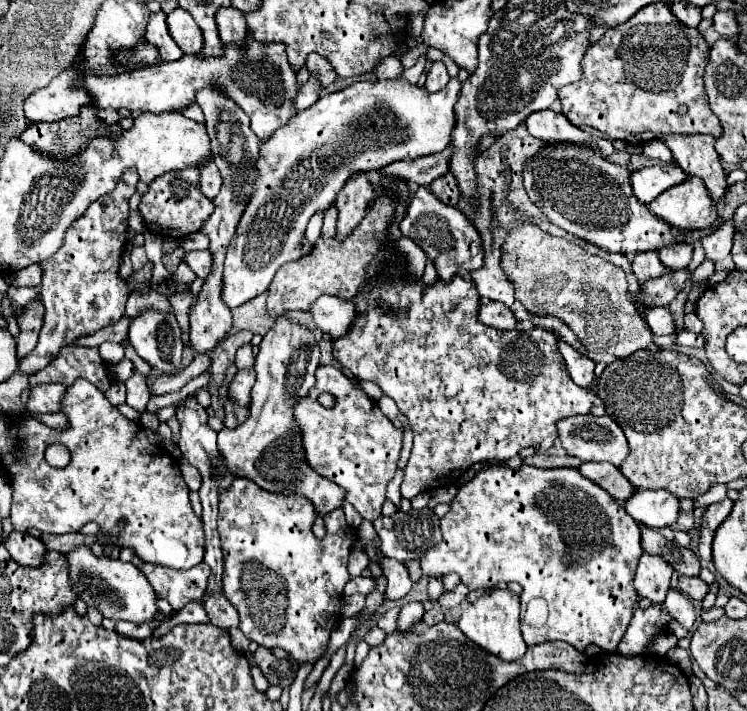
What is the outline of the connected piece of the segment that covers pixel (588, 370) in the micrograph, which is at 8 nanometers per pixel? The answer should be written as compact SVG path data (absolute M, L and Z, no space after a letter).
M554 334L558 340L558 348L562 358L566 360L566 368L570 372L570 378L578 384L578 386L590 386L594 382L594 362L580 354L576 348L572 348L570 344L566 344L558 334Z

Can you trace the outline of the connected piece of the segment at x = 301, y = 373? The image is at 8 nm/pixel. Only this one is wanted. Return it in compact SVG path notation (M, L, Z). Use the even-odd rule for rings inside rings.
M278 318L276 324L268 330L268 334L262 338L260 344L260 352L256 356L254 368L256 368L256 382L252 386L252 404L250 404L250 418L240 424L234 430L220 430L218 432L218 454L222 456L222 464L226 464L226 470L234 476L242 476L248 480L254 480L260 488L268 490L268 492L280 492L280 494L300 494L304 498L308 498L316 510L318 510L318 518L316 519L312 531L317 538L323 538L325 534L325 526L322 516L334 508L342 506L344 500L344 492L342 488L338 488L336 484L332 484L330 480L318 476L304 458L304 450L302 450L302 438L300 438L300 430L292 418L292 404L296 398L306 396L308 390L314 386L314 372L318 368L318 358L320 358L320 348L318 342L314 338L314 332L306 326L294 324L290 318Z

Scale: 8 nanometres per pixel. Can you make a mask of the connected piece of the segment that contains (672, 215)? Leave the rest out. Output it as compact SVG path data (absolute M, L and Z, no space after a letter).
M688 178L648 204L650 212L678 230L702 230L716 218L716 204L700 178Z

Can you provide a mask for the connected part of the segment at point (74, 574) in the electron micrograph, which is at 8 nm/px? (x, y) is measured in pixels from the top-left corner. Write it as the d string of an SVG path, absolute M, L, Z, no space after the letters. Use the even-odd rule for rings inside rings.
M76 546L66 554L68 558L68 574L72 592L86 602L86 606L94 606L100 610L104 618L114 622L128 620L134 624L148 624L158 618L158 596L150 586L148 578L130 562L122 562L120 558L96 556L88 546Z

